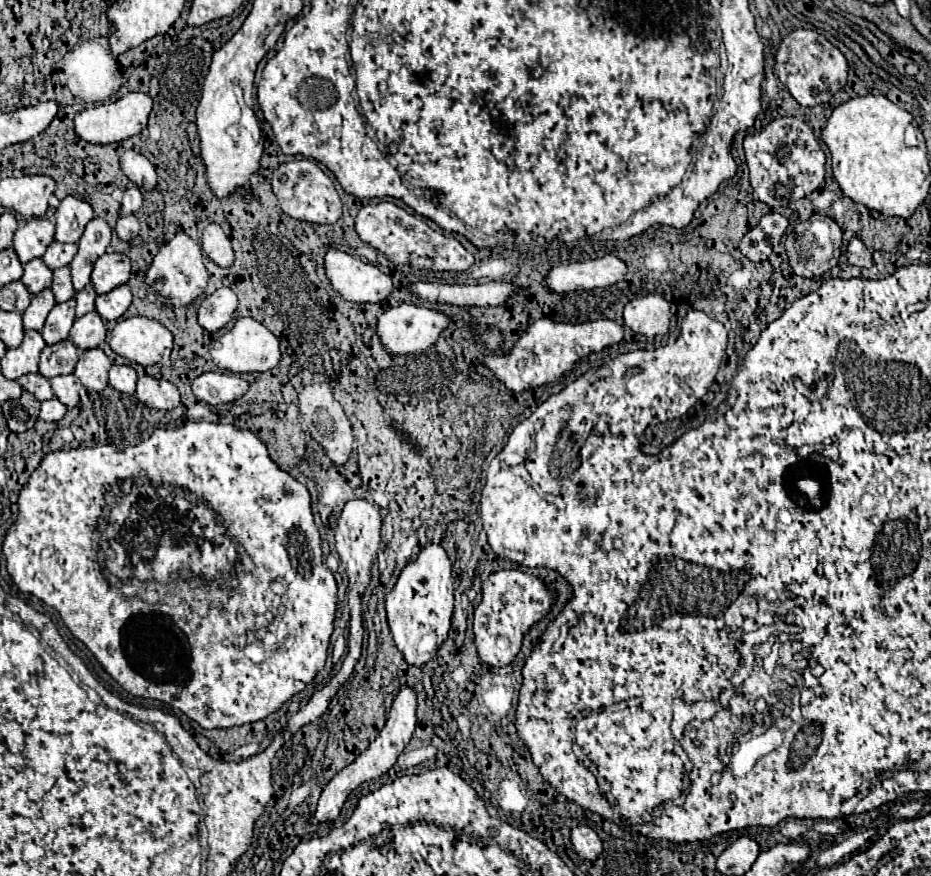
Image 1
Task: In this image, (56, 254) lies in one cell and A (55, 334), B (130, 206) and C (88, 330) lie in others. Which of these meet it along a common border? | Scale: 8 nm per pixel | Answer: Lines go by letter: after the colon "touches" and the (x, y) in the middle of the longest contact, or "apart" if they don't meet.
A: apart
B: apart
C: apart

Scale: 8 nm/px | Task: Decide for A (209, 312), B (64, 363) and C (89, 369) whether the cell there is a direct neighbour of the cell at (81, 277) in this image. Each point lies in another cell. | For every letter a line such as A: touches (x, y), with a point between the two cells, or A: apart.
A: apart
B: apart
C: apart

